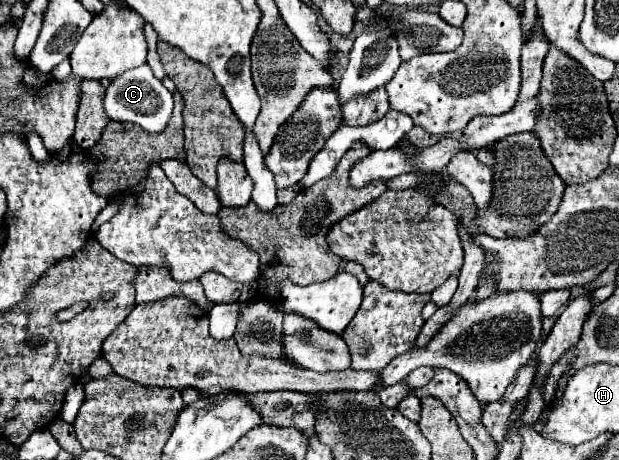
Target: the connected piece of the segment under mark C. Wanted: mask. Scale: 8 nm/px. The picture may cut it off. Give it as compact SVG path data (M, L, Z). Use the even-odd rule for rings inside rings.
M142 64L134 70L126 70L126 74L118 74L110 82L104 94L104 110L106 116L114 122L134 122L142 126L146 132L162 132L172 114L172 94L162 86L158 78L154 78L148 64Z

